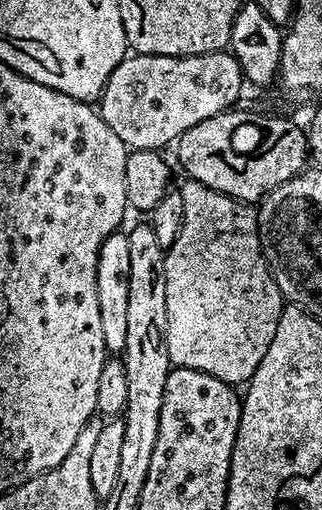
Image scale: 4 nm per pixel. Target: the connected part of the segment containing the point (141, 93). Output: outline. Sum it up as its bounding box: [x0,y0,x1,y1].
[100,50,244,150]

